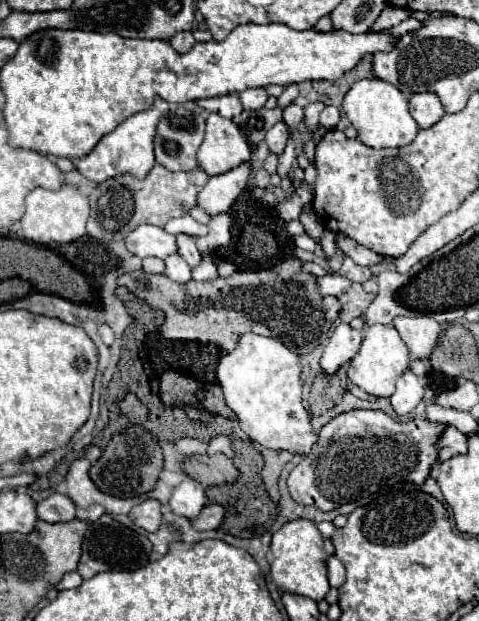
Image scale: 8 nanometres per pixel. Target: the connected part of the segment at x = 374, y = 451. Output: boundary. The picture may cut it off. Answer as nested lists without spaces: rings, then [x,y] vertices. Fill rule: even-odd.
[[[347,411],[331,419],[321,431],[311,453],[291,471],[289,493],[299,505],[313,505],[333,511],[343,503],[359,501],[379,491],[383,485],[409,481],[423,485],[433,465],[439,461],[437,439],[447,429],[445,423],[427,419],[395,421],[383,411]]]

